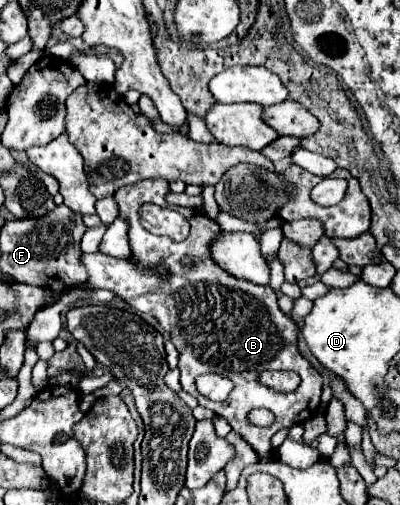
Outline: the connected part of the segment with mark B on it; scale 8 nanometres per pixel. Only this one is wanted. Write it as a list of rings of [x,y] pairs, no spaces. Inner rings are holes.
[[[145,180],[145,182],[135,182],[131,186],[123,186],[121,190],[117,190],[117,194],[113,196],[117,200],[119,206],[119,218],[129,222],[129,244],[133,250],[133,260],[135,262],[127,262],[127,260],[119,260],[107,254],[83,254],[81,256],[81,264],[87,268],[89,280],[85,282],[85,286],[89,288],[105,288],[111,290],[115,296],[123,298],[131,308],[139,310],[139,312],[149,312],[151,316],[155,316],[159,320],[159,324],[169,324],[169,332],[171,332],[171,340],[175,344],[175,348],[179,350],[179,370],[181,370],[181,386],[185,392],[197,396],[199,404],[213,410],[217,416],[223,416],[231,428],[243,436],[243,440],[247,444],[253,446],[253,450],[259,456],[265,456],[271,452],[271,436],[275,432],[279,432],[281,428],[291,428],[295,424],[301,424],[305,420],[309,420],[317,408],[319,408],[319,398],[321,398],[321,390],[323,390],[323,378],[321,374],[309,364],[309,360],[305,360],[299,352],[297,352],[297,326],[295,322],[283,314],[277,306],[277,296],[269,286],[257,286],[253,282],[247,280],[237,280],[233,276],[229,276],[227,272],[223,272],[213,260],[211,260],[211,252],[209,252],[209,244],[213,240],[213,236],[217,236],[219,226],[217,222],[209,220],[205,214],[201,214],[199,210],[189,210],[189,208],[181,208],[181,206],[171,206],[165,202],[165,192],[169,190],[169,184],[165,180]],[[143,202],[151,202],[151,204],[159,204],[165,208],[173,208],[177,212],[181,212],[189,222],[191,222],[191,232],[183,242],[173,242],[169,238],[161,238],[161,236],[153,236],[149,234],[141,224],[139,224],[139,206]],[[189,256],[195,260],[193,266],[185,266],[181,260]],[[157,264],[165,264],[169,268],[169,278],[157,278],[153,276],[151,268]],[[265,370],[293,370],[299,374],[301,384],[297,386],[297,390],[293,392],[273,392],[273,400],[271,402],[255,402],[255,376],[265,372]],[[203,372],[233,372],[233,390],[229,394],[229,398],[225,402],[213,402],[209,398],[201,398],[201,394],[197,394],[197,388],[193,386],[195,376],[201,376]],[[253,408],[267,408],[275,414],[275,424],[271,424],[269,428],[253,428],[247,422],[247,412]]]

